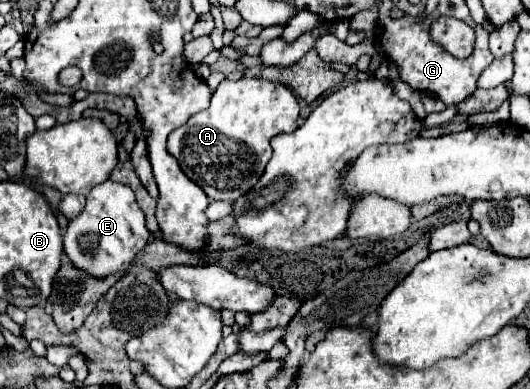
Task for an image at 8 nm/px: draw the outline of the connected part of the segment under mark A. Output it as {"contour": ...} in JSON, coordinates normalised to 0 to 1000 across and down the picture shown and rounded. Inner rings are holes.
{"contour":[[[453,198],[445,208],[423,203],[411,229],[400,239],[396,275],[389,285],[370,290],[366,301],[355,306],[351,321],[336,326],[321,352],[317,352],[317,388],[336,409],[340,434],[351,445],[355,460],[362,460],[374,481],[385,486],[385,496],[404,512],[404,517],[445,517],[457,506],[468,486],[479,481],[479,470],[491,460],[498,445],[502,419],[513,404],[513,378],[509,357],[528,342],[555,337],[562,326],[562,260],[555,239],[532,219],[517,213],[494,198]]]}

